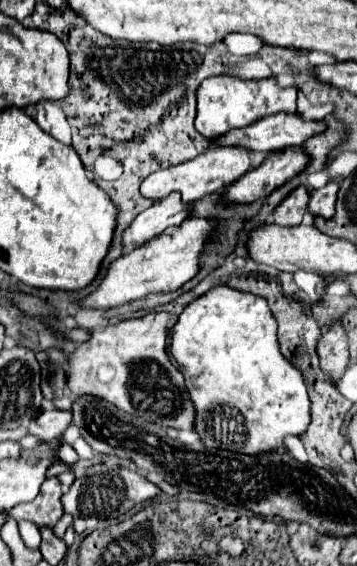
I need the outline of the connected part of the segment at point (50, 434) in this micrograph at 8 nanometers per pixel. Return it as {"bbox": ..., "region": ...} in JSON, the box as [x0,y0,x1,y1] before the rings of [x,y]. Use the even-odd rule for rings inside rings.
{"bbox":[28,411,72,441],"region":[[[42,411],[38,413],[30,425],[28,425],[28,433],[38,437],[40,441],[54,441],[56,437],[62,437],[66,427],[72,421],[72,413],[70,411]]]}

